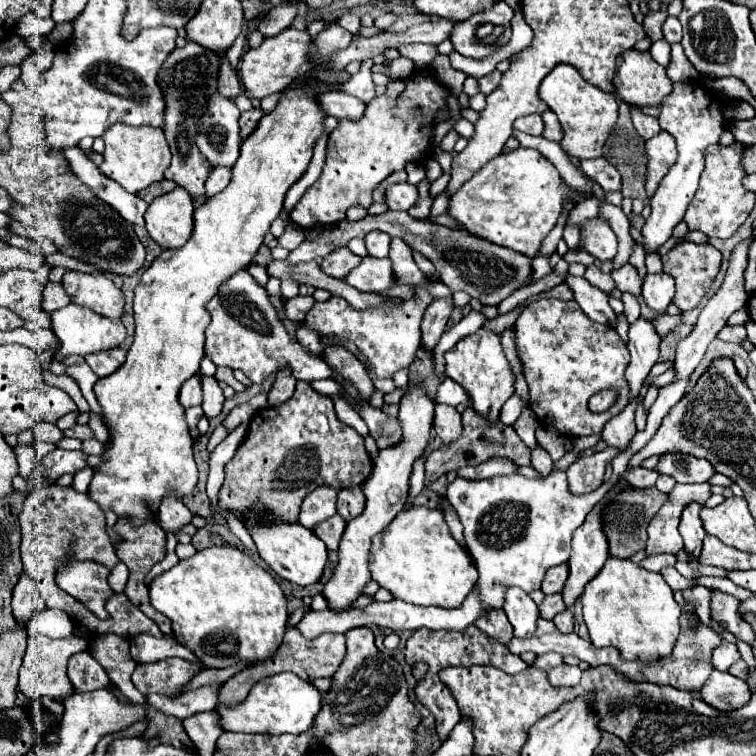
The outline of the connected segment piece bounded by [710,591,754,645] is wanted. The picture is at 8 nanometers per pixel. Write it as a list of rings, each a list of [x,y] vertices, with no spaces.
[[[712,591],[710,619],[716,621],[726,631],[730,631],[732,635],[736,635],[738,639],[752,645],[754,631],[750,629],[750,625],[746,625],[746,621],[740,621],[740,615],[734,611],[734,609],[738,609],[738,605],[740,605],[740,601],[734,595],[722,593],[722,591]]]

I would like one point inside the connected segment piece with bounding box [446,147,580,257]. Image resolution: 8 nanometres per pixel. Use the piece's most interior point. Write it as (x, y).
(515, 201)

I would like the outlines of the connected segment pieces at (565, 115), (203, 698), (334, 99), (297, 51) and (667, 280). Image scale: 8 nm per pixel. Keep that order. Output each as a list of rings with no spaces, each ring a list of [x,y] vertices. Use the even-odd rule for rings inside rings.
[[[558,63],[542,79],[538,95],[548,105],[548,109],[558,115],[558,121],[564,131],[564,137],[560,141],[564,153],[578,159],[602,157],[602,145],[610,135],[610,129],[614,129],[614,121],[618,119],[618,103],[610,93],[602,93],[600,89],[594,89],[592,85],[582,81],[580,73],[572,65]]]
[[[220,683],[216,685],[204,685],[198,689],[192,689],[188,693],[182,693],[182,697],[176,699],[168,699],[162,695],[150,695],[148,701],[154,709],[170,713],[178,719],[186,719],[198,711],[212,711],[214,709],[214,701],[218,703],[218,691],[220,691]]]
[[[342,91],[324,93],[320,97],[320,103],[322,103],[324,111],[328,115],[336,117],[336,119],[352,119],[352,121],[356,121],[356,119],[360,119],[364,115],[364,109],[366,109],[366,105],[360,99],[356,99],[356,97],[348,95],[348,93],[342,93]]]
[[[292,27],[284,29],[276,37],[266,37],[262,41],[262,45],[248,49],[242,55],[240,69],[238,69],[238,75],[240,75],[246,97],[248,99],[262,99],[266,95],[280,93],[286,85],[292,83],[294,77],[298,77],[302,73],[308,73],[310,67],[314,67],[314,61],[312,63],[308,61],[308,51],[310,49],[312,49],[312,53],[316,53],[312,37],[306,31],[298,31],[298,29],[292,29]]]
[[[648,273],[642,283],[642,297],[654,311],[666,311],[674,297],[674,279],[666,273]]]

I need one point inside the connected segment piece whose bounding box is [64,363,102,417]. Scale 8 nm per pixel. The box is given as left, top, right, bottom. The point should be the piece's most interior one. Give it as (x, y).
(82, 374)

